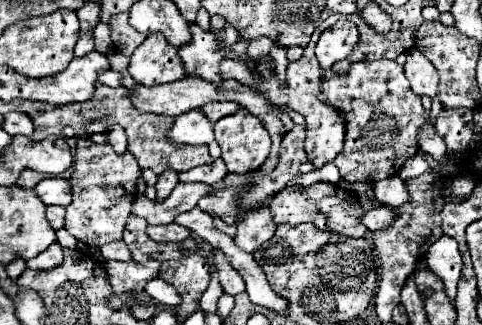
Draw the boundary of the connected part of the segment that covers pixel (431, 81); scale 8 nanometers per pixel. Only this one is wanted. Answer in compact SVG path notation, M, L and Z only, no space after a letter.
M410 49L406 57L408 61L404 65L404 73L412 85L412 91L416 95L434 97L438 91L438 71L434 71L434 65L418 49Z

